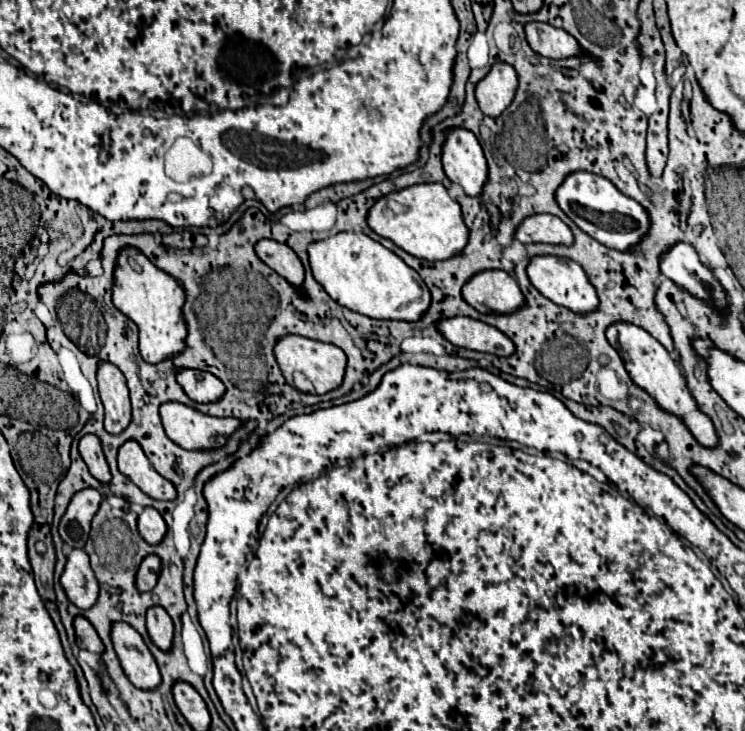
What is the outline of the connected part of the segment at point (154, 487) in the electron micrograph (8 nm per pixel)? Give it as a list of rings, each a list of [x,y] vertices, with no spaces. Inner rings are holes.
[[[128,440],[118,450],[118,468],[128,476],[144,494],[156,500],[174,500],[176,488],[170,480],[162,478],[148,462],[142,446],[136,440]]]

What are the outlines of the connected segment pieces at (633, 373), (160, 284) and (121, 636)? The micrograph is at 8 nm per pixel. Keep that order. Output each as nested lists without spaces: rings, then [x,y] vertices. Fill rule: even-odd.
[[[614,322],[606,330],[606,340],[610,342],[610,346],[614,350],[618,350],[620,358],[624,360],[624,366],[626,366],[630,378],[642,390],[646,390],[658,402],[658,406],[662,410],[680,416],[684,420],[684,424],[688,426],[688,430],[696,436],[696,440],[702,446],[716,446],[718,444],[718,438],[716,438],[712,420],[698,410],[698,406],[696,406],[696,402],[694,402],[694,398],[692,398],[692,394],[690,394],[690,390],[686,386],[686,380],[684,380],[678,364],[674,362],[674,358],[670,356],[670,352],[656,338],[652,338],[646,330],[642,330],[636,324]]]
[[[130,246],[120,250],[112,278],[112,304],[136,322],[140,330],[140,354],[146,362],[156,364],[184,350],[186,324],[180,318],[182,302],[184,290],[172,276],[156,268],[140,250]]]
[[[126,622],[112,624],[112,644],[128,680],[144,690],[158,688],[160,670],[142,636]]]

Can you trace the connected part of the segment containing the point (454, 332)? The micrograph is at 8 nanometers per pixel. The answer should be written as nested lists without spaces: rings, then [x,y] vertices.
[[[456,316],[456,318],[442,318],[436,322],[440,334],[450,340],[454,346],[490,352],[496,356],[510,356],[514,352],[514,344],[494,326],[488,326],[480,320]]]

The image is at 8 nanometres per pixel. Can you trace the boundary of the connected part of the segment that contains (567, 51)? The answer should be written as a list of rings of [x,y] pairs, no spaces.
[[[528,22],[524,24],[524,32],[530,48],[546,58],[568,58],[580,54],[578,42],[568,32],[550,24]]]

